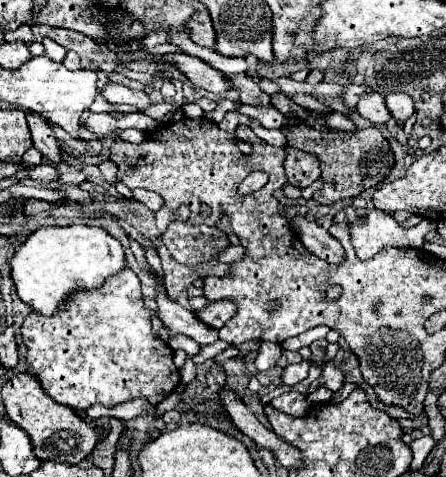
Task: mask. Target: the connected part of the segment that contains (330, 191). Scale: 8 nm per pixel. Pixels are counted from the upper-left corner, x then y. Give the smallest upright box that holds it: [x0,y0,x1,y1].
[282,119,394,205]

